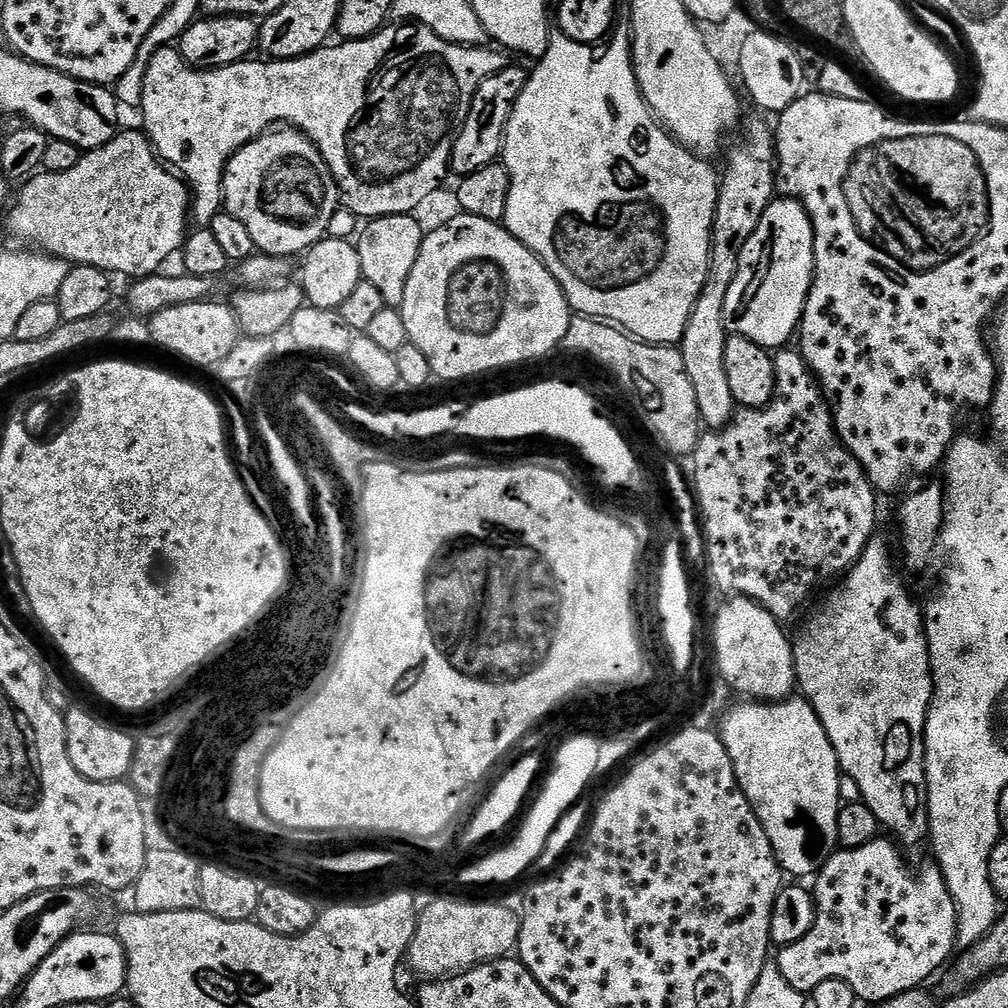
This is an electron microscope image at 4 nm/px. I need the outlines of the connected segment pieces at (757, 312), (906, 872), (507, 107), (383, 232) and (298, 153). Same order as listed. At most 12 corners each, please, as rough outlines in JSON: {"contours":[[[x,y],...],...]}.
{"contours":[[[773,199],[738,258],[724,327],[763,348],[797,335],[814,230]],[[891,839],[814,877],[814,926],[779,949],[794,990],[857,1001],[927,985],[957,947],[940,865]],[[529,69],[486,78],[452,147],[463,178],[497,163]],[[377,216],[355,241],[362,278],[399,308],[426,228]],[[291,126],[235,152],[222,204],[263,255],[325,239],[340,191]]]}

